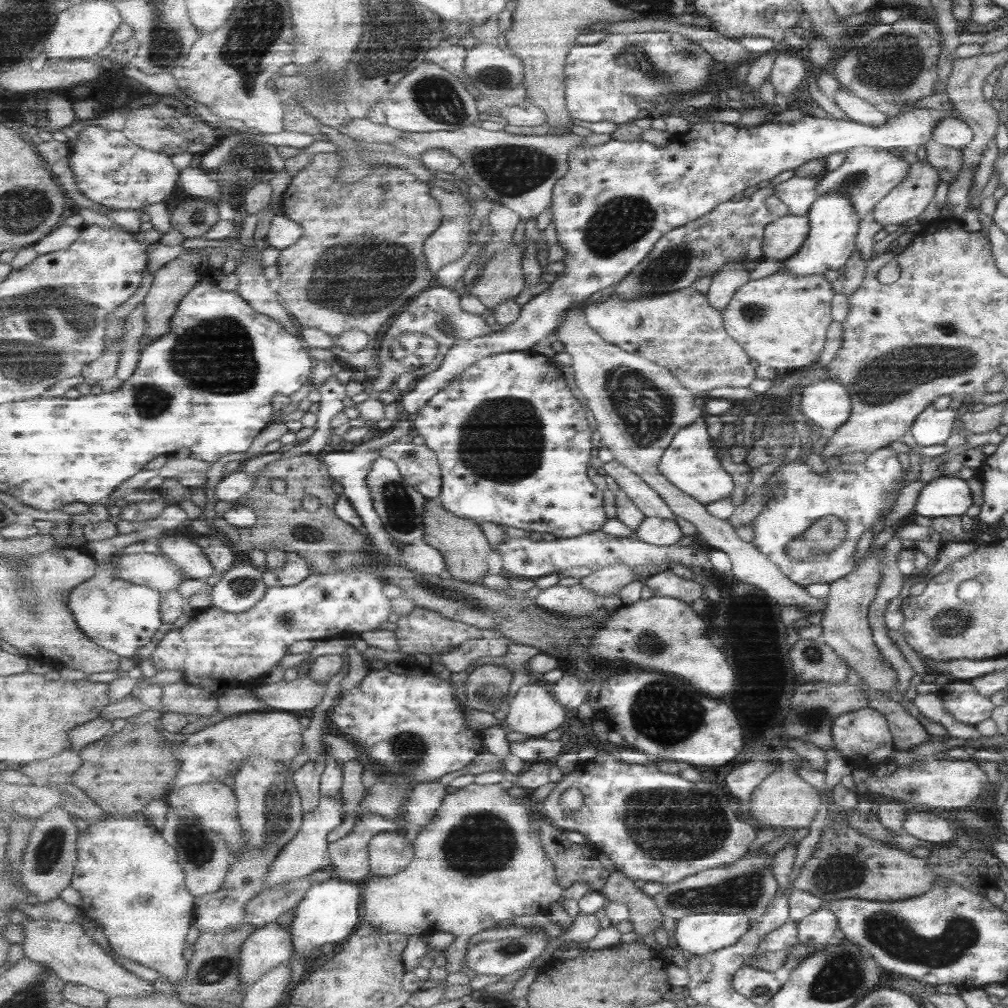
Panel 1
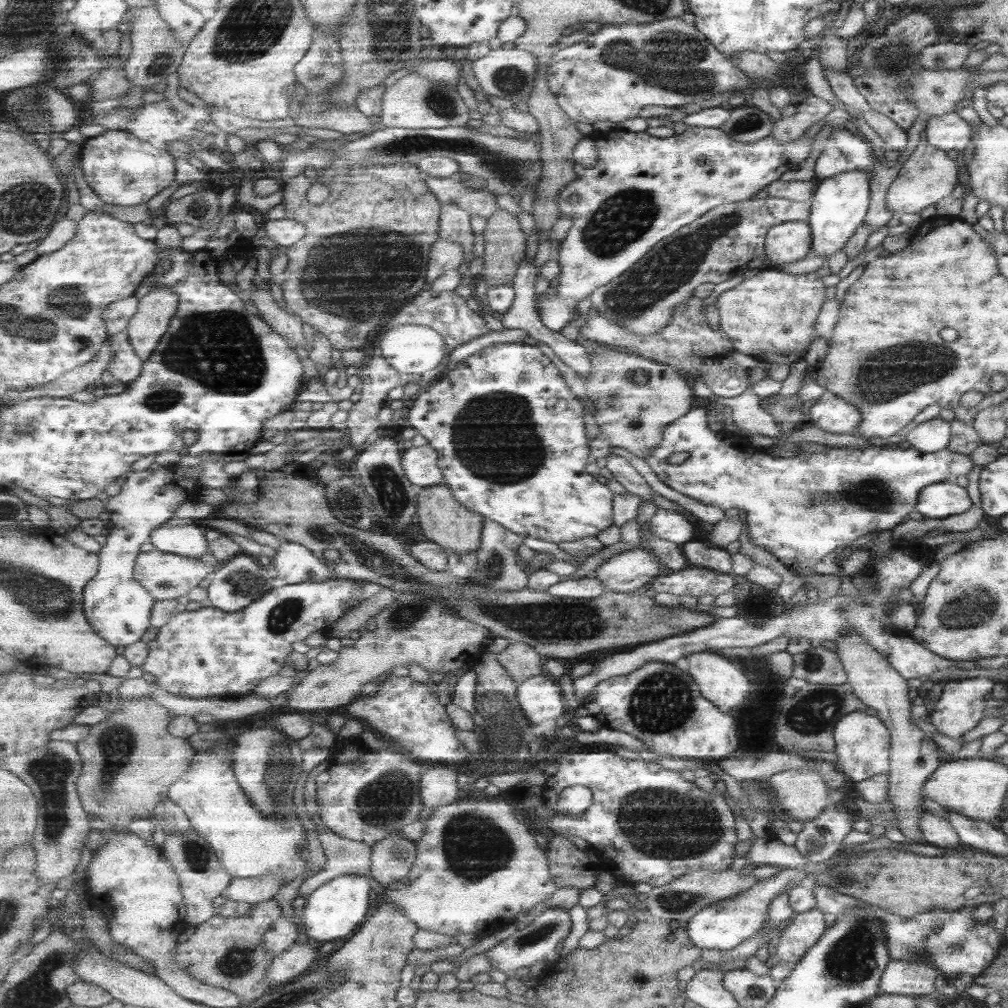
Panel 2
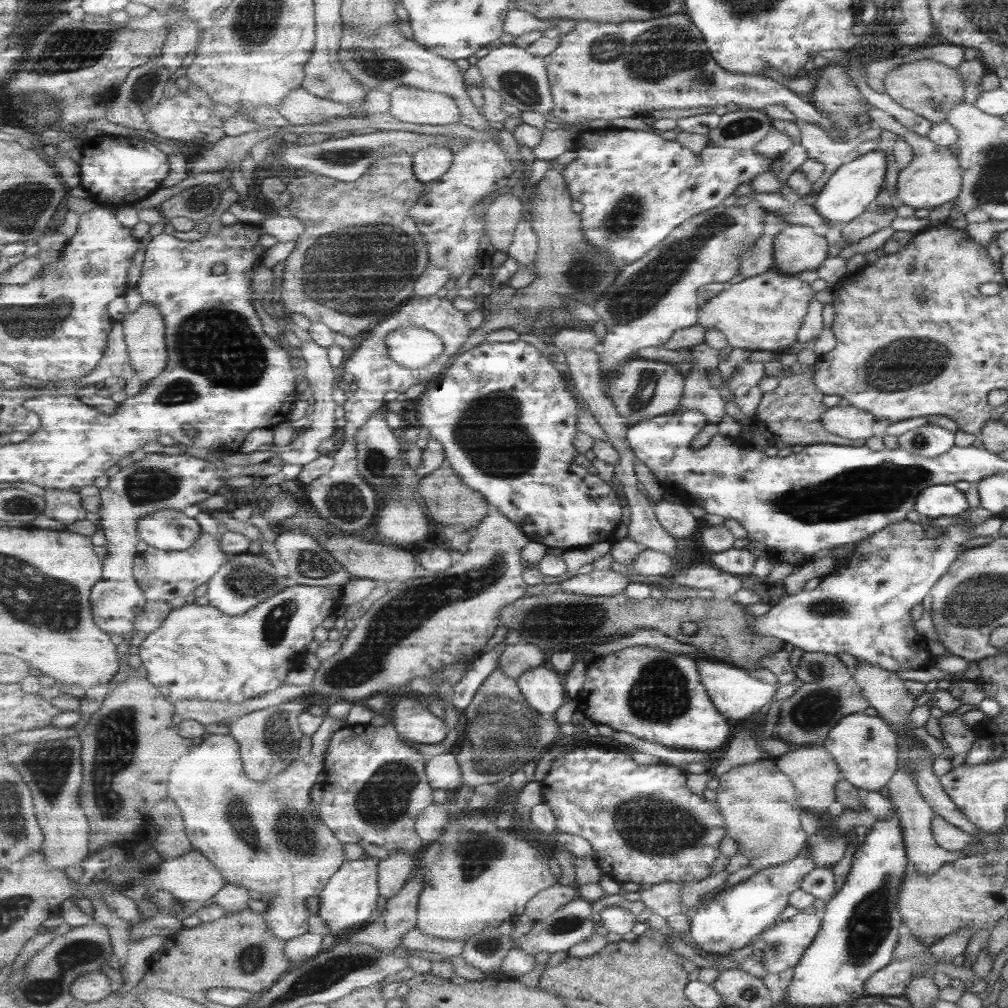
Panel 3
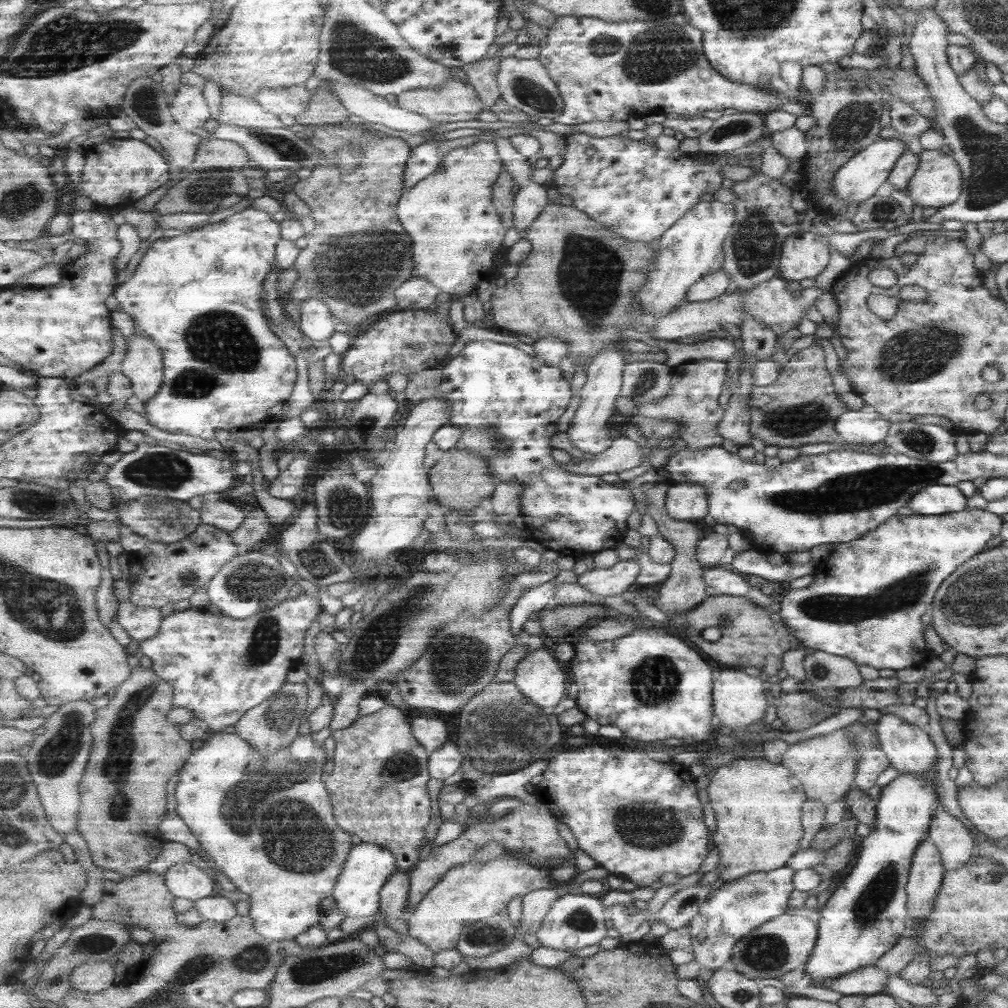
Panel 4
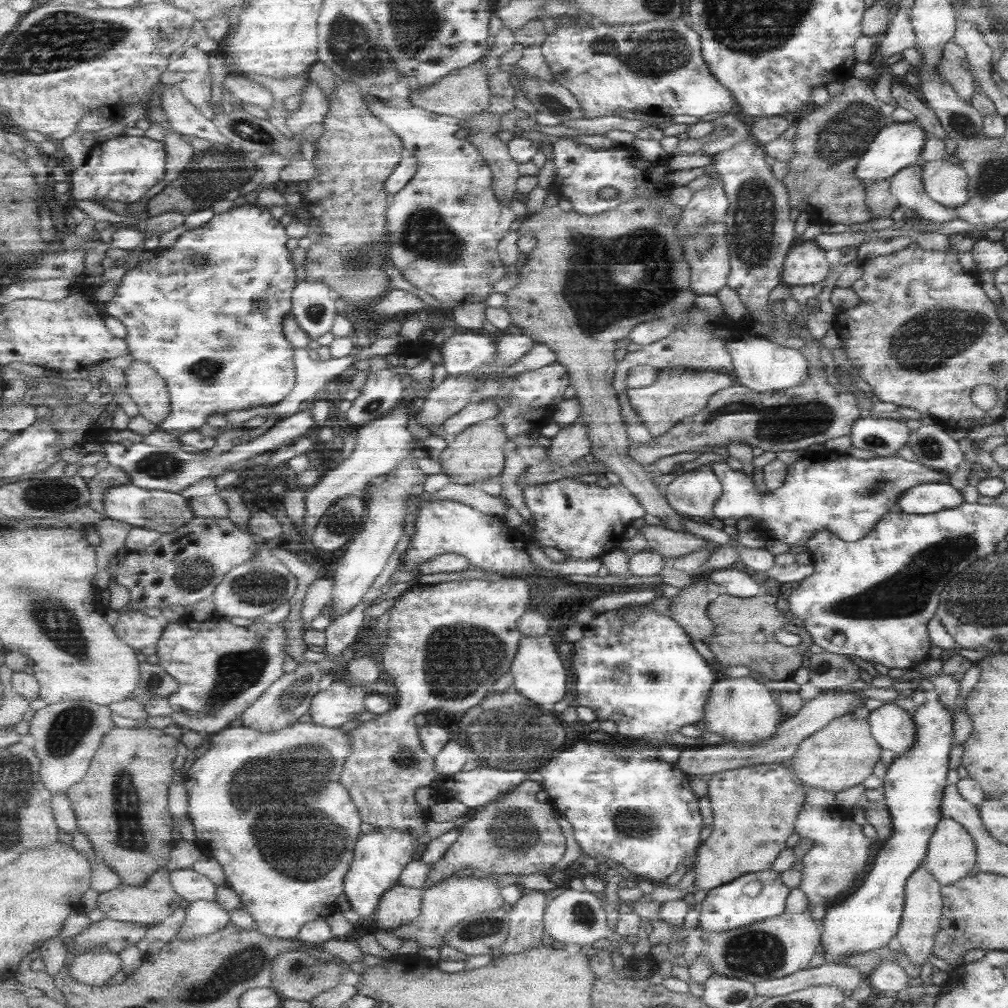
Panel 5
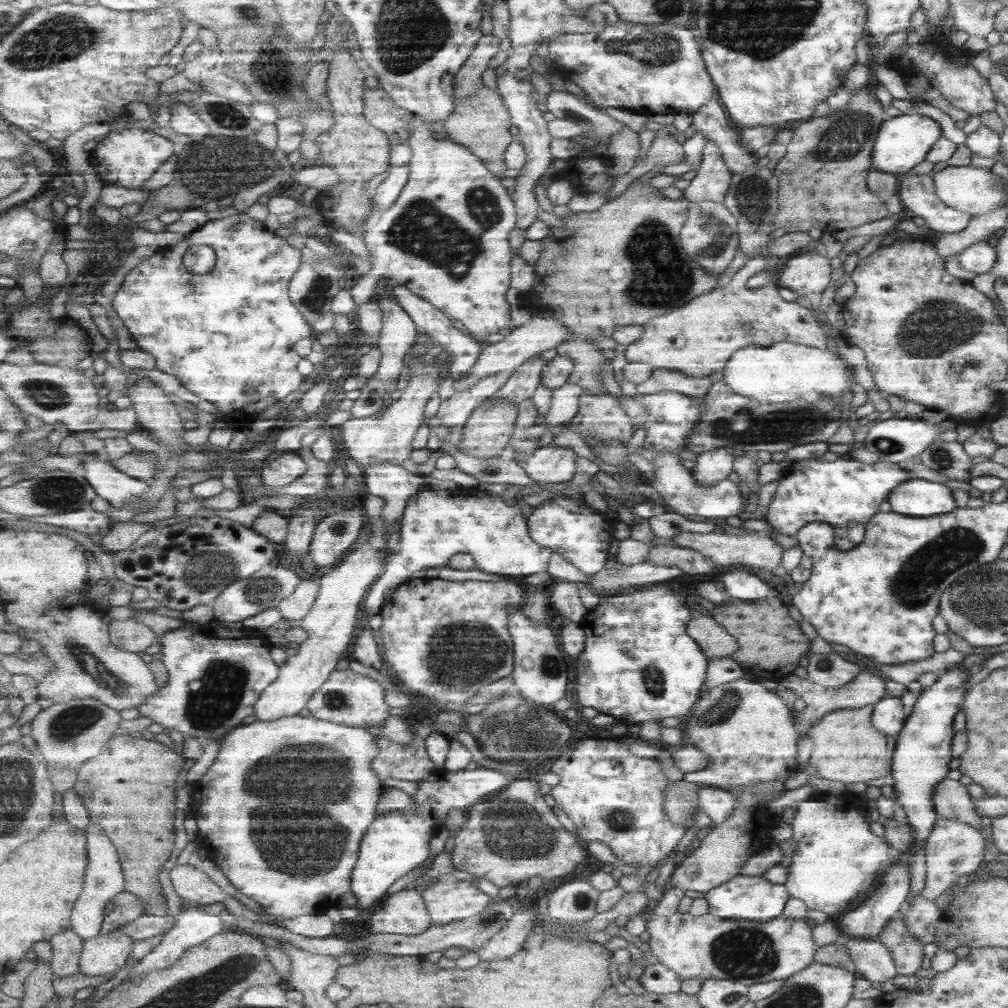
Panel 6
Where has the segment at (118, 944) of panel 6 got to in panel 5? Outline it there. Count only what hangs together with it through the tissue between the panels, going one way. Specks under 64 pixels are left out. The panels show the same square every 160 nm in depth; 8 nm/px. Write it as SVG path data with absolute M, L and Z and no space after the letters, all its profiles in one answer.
M98 947L70 959L70 973L83 984L105 986L107 980L111 980L117 972L123 970L121 960L119 955Z

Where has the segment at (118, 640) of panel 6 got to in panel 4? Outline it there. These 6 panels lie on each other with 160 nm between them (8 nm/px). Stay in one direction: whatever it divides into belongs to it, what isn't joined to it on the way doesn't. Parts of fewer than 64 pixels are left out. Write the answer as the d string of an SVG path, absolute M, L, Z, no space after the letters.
M128 579L115 580L115 596L117 596L117 619L122 628L135 642L142 643L153 638L161 628L163 614L159 608L135 606L130 601Z

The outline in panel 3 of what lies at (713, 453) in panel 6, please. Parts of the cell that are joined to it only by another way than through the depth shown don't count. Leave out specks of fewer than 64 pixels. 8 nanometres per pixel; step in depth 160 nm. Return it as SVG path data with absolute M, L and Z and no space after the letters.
M663 500L655 507L661 526L673 538L685 540L685 538L693 536L693 532L697 528L697 518L691 514L687 504Z

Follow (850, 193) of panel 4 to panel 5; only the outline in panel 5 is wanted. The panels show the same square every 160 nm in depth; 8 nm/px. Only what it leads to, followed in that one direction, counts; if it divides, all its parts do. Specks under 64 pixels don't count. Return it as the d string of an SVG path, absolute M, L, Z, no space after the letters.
M916 121L904 123L891 123L884 126L873 142L869 144L863 153L857 166L854 168L854 175L867 186L870 182L887 180L902 168L915 165L917 156L920 155L922 146L925 144L925 133Z

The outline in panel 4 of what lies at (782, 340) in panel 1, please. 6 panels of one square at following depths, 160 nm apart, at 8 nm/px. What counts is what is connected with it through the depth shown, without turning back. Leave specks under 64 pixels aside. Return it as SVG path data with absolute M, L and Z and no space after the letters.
M777 276L756 284L750 290L740 290L727 295L723 294L719 298L708 300L707 302L689 302L687 298L678 306L670 315L664 316L657 326L655 326L652 336L659 340L675 340L675 338L687 338L693 334L705 334L711 330L723 329L723 324L735 324L741 328L743 319L751 315L765 323L771 330L774 330L779 338L785 332L789 333L791 328L797 328L803 320L806 310L814 307L816 300L819 298L820 290L815 286L804 289L801 295L795 294L789 289L789 280Z

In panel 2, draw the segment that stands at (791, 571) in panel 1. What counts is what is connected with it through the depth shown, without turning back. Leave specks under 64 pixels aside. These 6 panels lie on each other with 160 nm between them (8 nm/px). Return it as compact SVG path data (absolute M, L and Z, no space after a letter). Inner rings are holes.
M696 405L695 408L689 411L687 416L683 416L682 419L677 420L670 426L667 426L666 435L663 436L663 442L661 446L653 448L654 451L651 452L651 456L647 458L646 463L649 467L659 476L659 479L663 481L667 486L670 486L673 490L680 492L681 494L686 494L690 496L693 500L709 504L711 506L716 506L717 508L722 508L723 510L729 510L729 508L737 508L746 514L746 522L749 528L747 528L748 536L750 537L750 542L755 546L761 547L768 552L772 553L782 564L789 568L792 572L805 571L814 572L812 569L821 556L833 552L835 548L845 548L851 545L851 542L857 538L857 536L863 536L866 533L875 532L875 530L886 531L893 529L893 526L900 524L907 518L907 514L914 510L918 499L918 492L930 484L935 484L937 482L950 482L955 483L958 476L965 476L973 468L974 463L971 461L969 455L965 454L955 454L955 452L949 452L949 450L941 450L935 453L919 453L912 450L911 447L908 449L899 449L893 446L883 446L883 447L867 447L857 450L858 448L848 449L848 448L829 448L823 450L823 452L817 452L817 454L807 454L806 451L797 451L797 456L793 458L779 458L771 456L768 452L763 453L763 451L753 450L753 448L747 448L747 450L741 450L737 446L731 446L731 444L725 444L725 440L719 440L719 436L709 428L709 409L702 405ZM679 452L689 452L691 458L689 460L685 459L683 464L671 464L669 462L669 456L673 454L679 454Z

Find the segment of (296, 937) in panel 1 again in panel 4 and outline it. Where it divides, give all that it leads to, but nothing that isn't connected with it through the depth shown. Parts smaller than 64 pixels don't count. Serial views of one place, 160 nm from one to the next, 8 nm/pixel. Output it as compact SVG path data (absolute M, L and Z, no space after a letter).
M361 842L354 845L347 859L342 876L335 886L333 900L336 909L345 918L359 918L376 915L381 908L381 893L387 881L397 873L398 860L394 852L378 844Z

